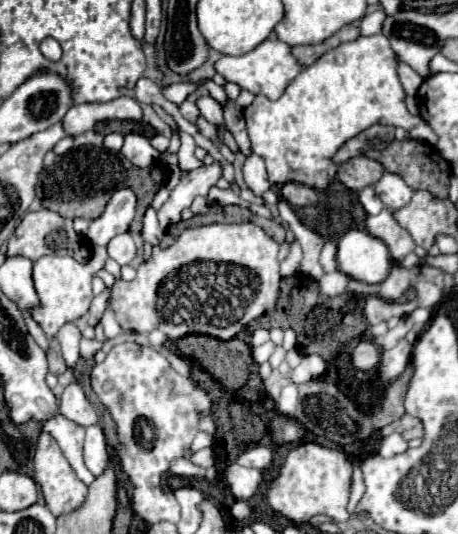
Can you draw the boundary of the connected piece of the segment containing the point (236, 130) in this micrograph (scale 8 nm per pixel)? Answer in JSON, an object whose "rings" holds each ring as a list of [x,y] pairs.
{"rings":[[[227,99],[225,109],[223,109],[223,119],[225,119],[225,127],[227,131],[235,137],[241,153],[249,153],[251,145],[249,145],[249,137],[247,137],[247,129],[245,129],[245,119],[243,113],[235,107],[235,103],[231,99]]]}

